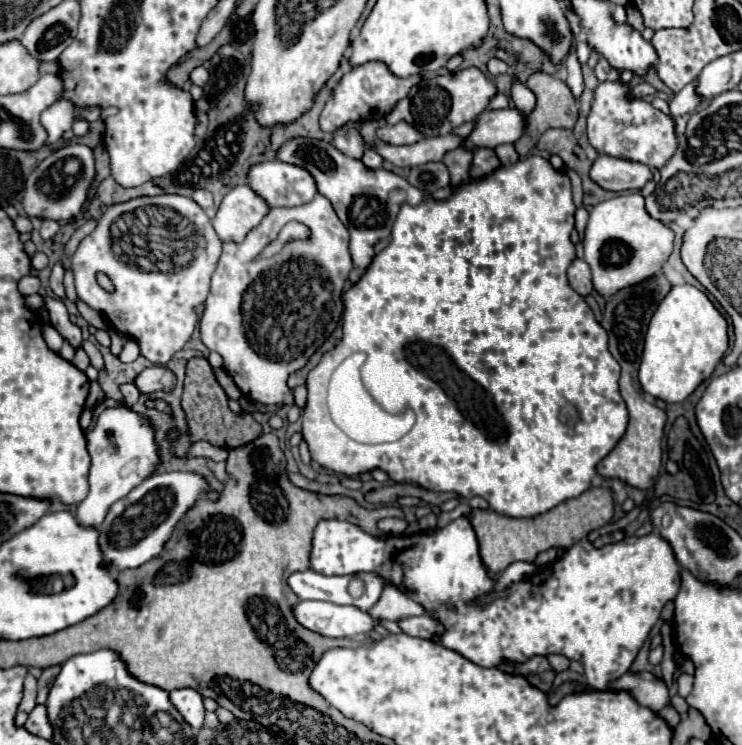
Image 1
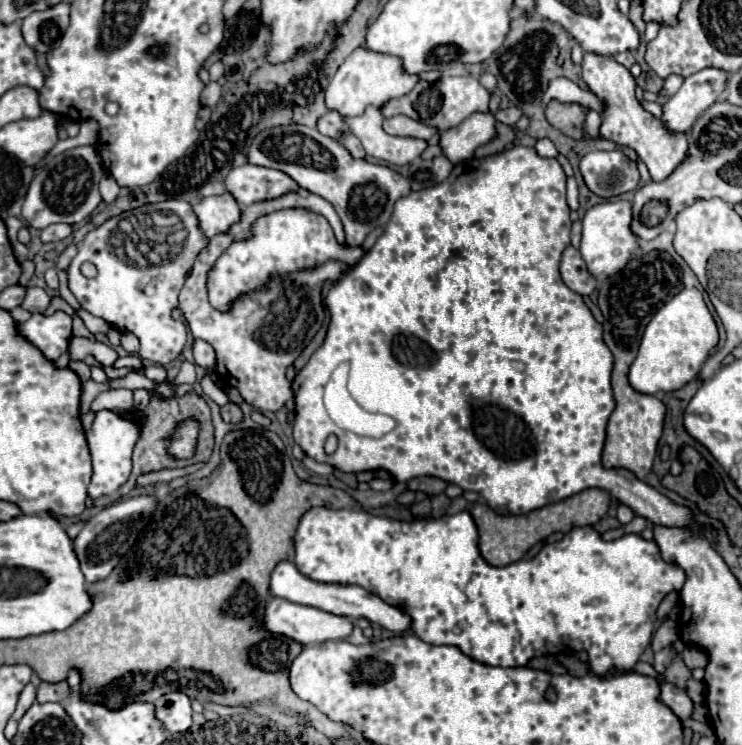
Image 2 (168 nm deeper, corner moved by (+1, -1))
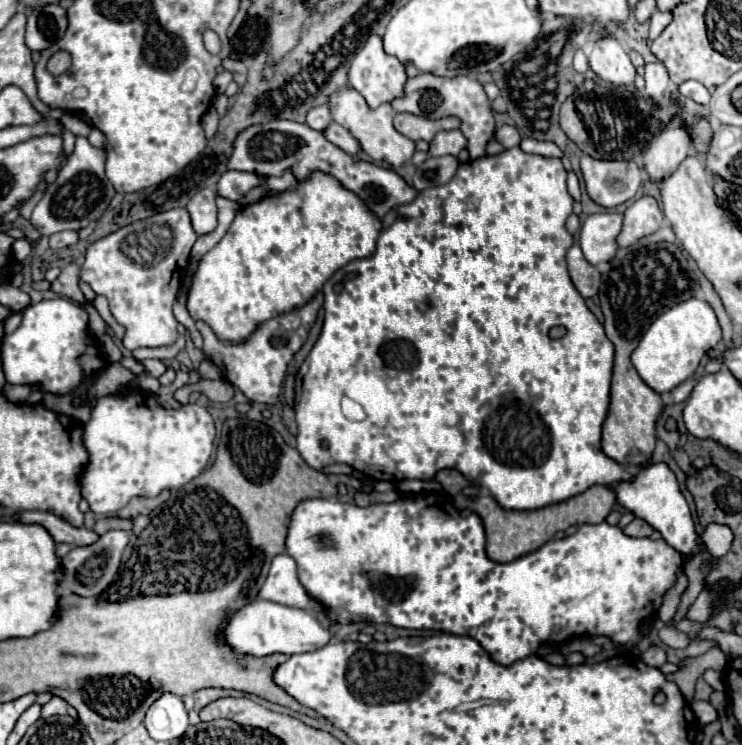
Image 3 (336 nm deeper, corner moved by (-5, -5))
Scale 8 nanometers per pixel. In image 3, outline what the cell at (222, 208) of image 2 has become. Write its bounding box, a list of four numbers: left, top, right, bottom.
[186,188,216,234]

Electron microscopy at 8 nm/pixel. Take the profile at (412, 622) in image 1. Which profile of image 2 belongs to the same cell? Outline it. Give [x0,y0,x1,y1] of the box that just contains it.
[270,562,412,632]

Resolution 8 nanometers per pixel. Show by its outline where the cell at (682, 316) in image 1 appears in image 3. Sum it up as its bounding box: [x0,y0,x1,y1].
[632,298,722,394]

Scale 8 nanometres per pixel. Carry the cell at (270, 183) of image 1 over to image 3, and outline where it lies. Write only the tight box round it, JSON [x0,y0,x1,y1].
[216,170,264,200]

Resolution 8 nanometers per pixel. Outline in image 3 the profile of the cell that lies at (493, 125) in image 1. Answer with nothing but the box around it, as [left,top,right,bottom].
[428,130,466,156]

